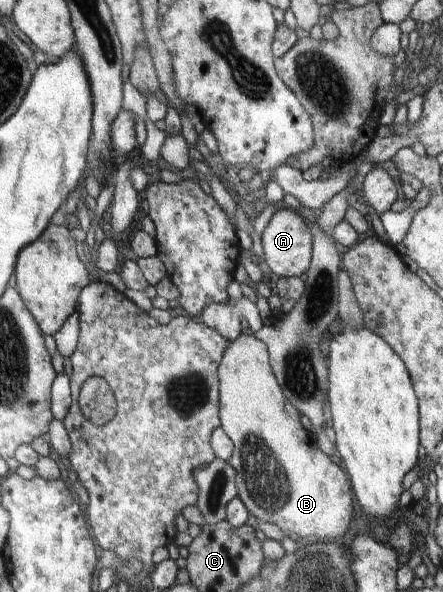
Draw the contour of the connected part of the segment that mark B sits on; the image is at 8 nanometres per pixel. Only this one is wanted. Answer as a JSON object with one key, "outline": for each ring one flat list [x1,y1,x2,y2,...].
{"outline":[[241,333,237,339,229,342,229,347,225,349,225,353,221,359,221,365,218,369,219,376,219,417,221,422,221,429,229,436,229,439,234,443,233,453,229,459,230,466,233,467,236,473,236,488,238,491,238,498,243,502,251,515,252,521,271,523,271,525,279,527,286,535,295,533,299,537,315,537,319,542,333,541,343,537,343,533,347,534,349,523,351,523,351,514,353,513,353,499,351,498,352,487,349,478,345,476,345,471,335,464,330,457,328,457,319,446,317,446,316,438,299,422,300,413,287,401,281,387,277,383,275,375,270,364,270,357,265,347,265,343,259,341,253,335,245,335]]}

